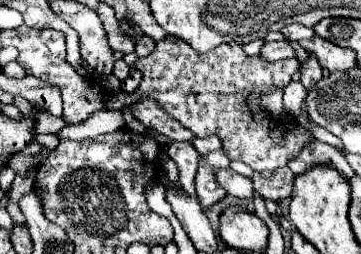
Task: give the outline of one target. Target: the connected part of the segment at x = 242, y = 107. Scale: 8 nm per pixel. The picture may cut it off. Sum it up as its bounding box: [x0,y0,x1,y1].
[106,35,313,171]

